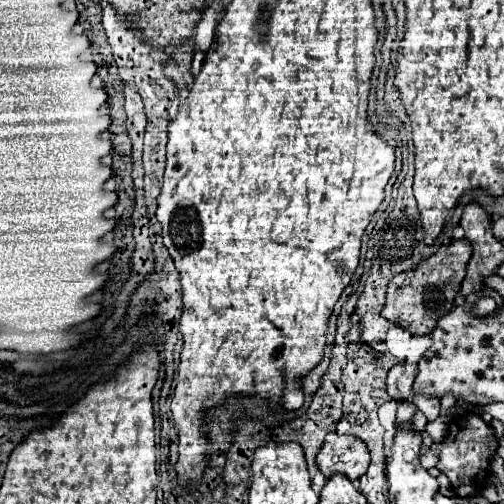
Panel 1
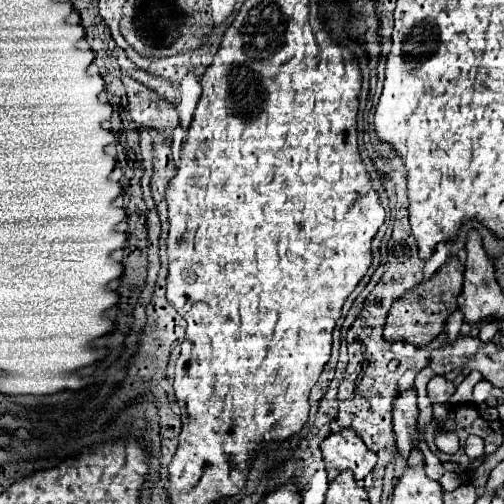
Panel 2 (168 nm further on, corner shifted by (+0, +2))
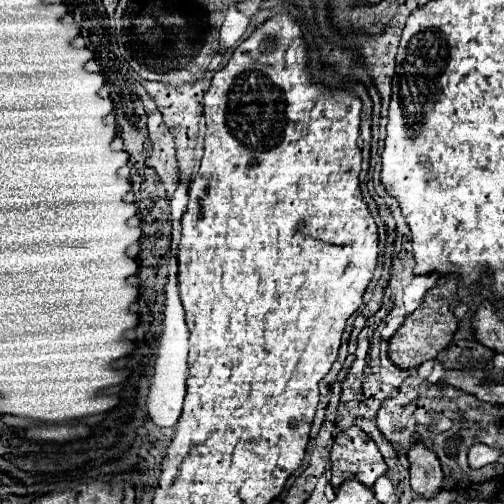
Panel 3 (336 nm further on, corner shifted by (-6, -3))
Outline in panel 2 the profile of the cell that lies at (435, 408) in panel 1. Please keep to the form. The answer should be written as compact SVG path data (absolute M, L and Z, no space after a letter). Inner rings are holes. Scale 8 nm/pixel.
M436 375L428 383L428 397L430 397L430 401L446 403L452 397L454 391L456 391L456 385L452 381L448 381L444 375Z

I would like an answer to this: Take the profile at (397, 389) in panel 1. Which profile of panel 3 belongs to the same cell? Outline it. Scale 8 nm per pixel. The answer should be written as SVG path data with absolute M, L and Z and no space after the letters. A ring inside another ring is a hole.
M414 442L408 450L408 462L410 462L410 486L416 494L432 496L440 492L442 484L442 468L438 462L438 456L428 450L422 442Z

